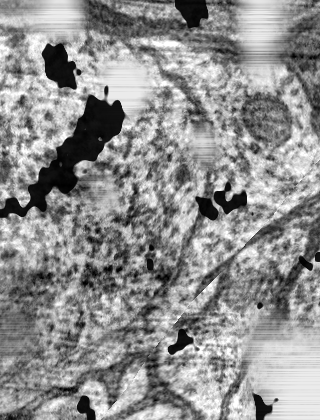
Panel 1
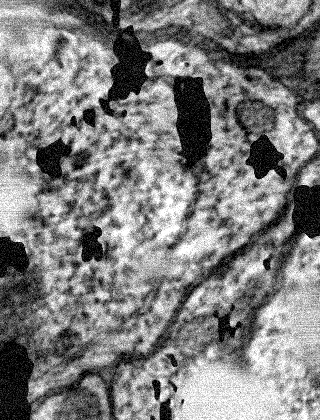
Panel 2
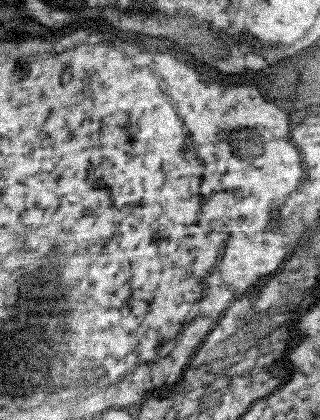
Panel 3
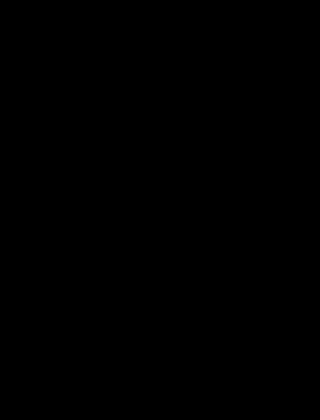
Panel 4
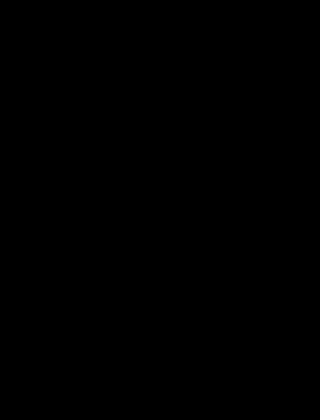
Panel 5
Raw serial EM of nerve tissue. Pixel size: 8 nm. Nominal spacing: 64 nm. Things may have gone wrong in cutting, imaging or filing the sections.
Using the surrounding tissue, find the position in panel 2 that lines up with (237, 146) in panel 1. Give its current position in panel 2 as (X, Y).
(228, 142)

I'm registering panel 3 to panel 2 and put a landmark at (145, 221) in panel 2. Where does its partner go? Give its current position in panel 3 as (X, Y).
(186, 248)

